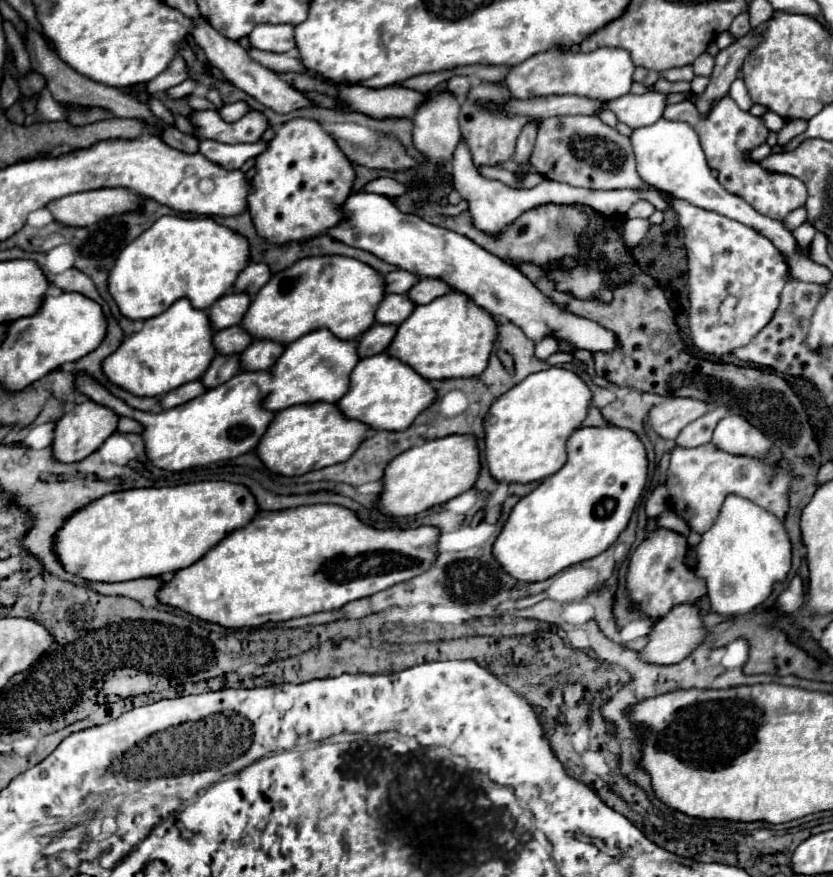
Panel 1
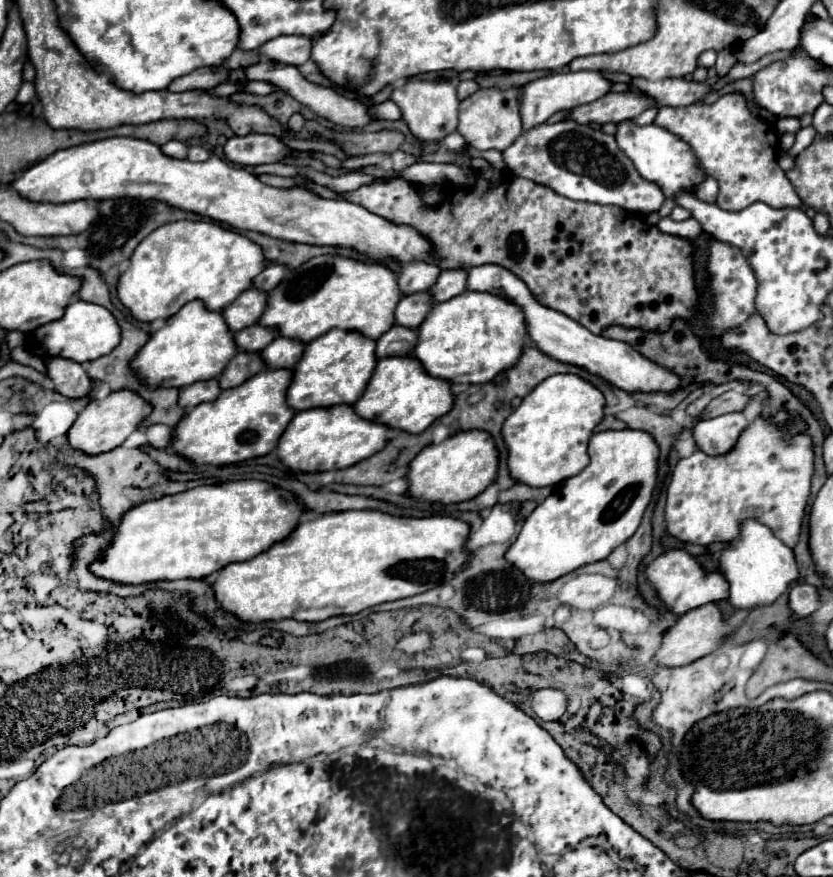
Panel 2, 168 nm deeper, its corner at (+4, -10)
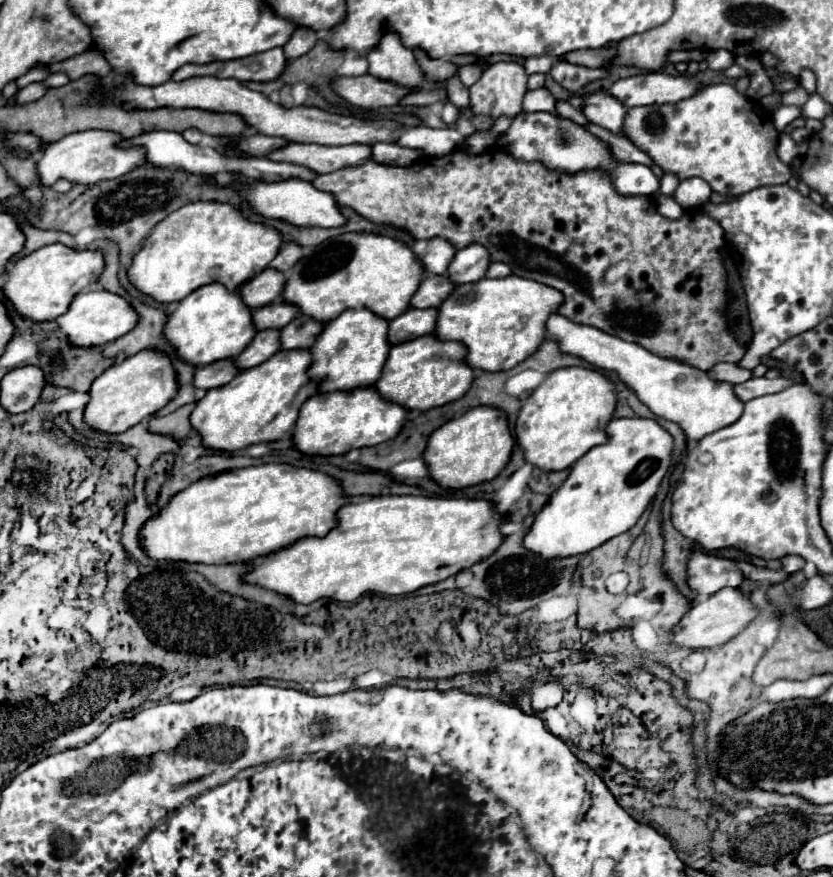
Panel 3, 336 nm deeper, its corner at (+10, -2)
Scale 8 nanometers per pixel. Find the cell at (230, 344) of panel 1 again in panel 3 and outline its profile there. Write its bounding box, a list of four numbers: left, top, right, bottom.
[253,301,299,329]

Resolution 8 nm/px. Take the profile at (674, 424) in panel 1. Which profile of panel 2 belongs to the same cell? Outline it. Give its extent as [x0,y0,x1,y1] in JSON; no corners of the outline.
[693,391,747,423]

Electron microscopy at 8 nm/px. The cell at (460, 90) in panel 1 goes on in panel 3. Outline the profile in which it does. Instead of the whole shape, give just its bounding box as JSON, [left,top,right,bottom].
[459,63,483,87]

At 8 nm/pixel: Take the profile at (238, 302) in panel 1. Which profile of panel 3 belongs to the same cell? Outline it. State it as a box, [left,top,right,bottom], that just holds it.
[239,267,287,309]

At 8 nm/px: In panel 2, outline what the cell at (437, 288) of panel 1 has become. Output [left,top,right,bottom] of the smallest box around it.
[429,269,467,303]

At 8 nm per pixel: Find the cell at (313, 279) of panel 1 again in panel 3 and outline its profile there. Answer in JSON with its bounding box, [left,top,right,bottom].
[283,233,425,323]

